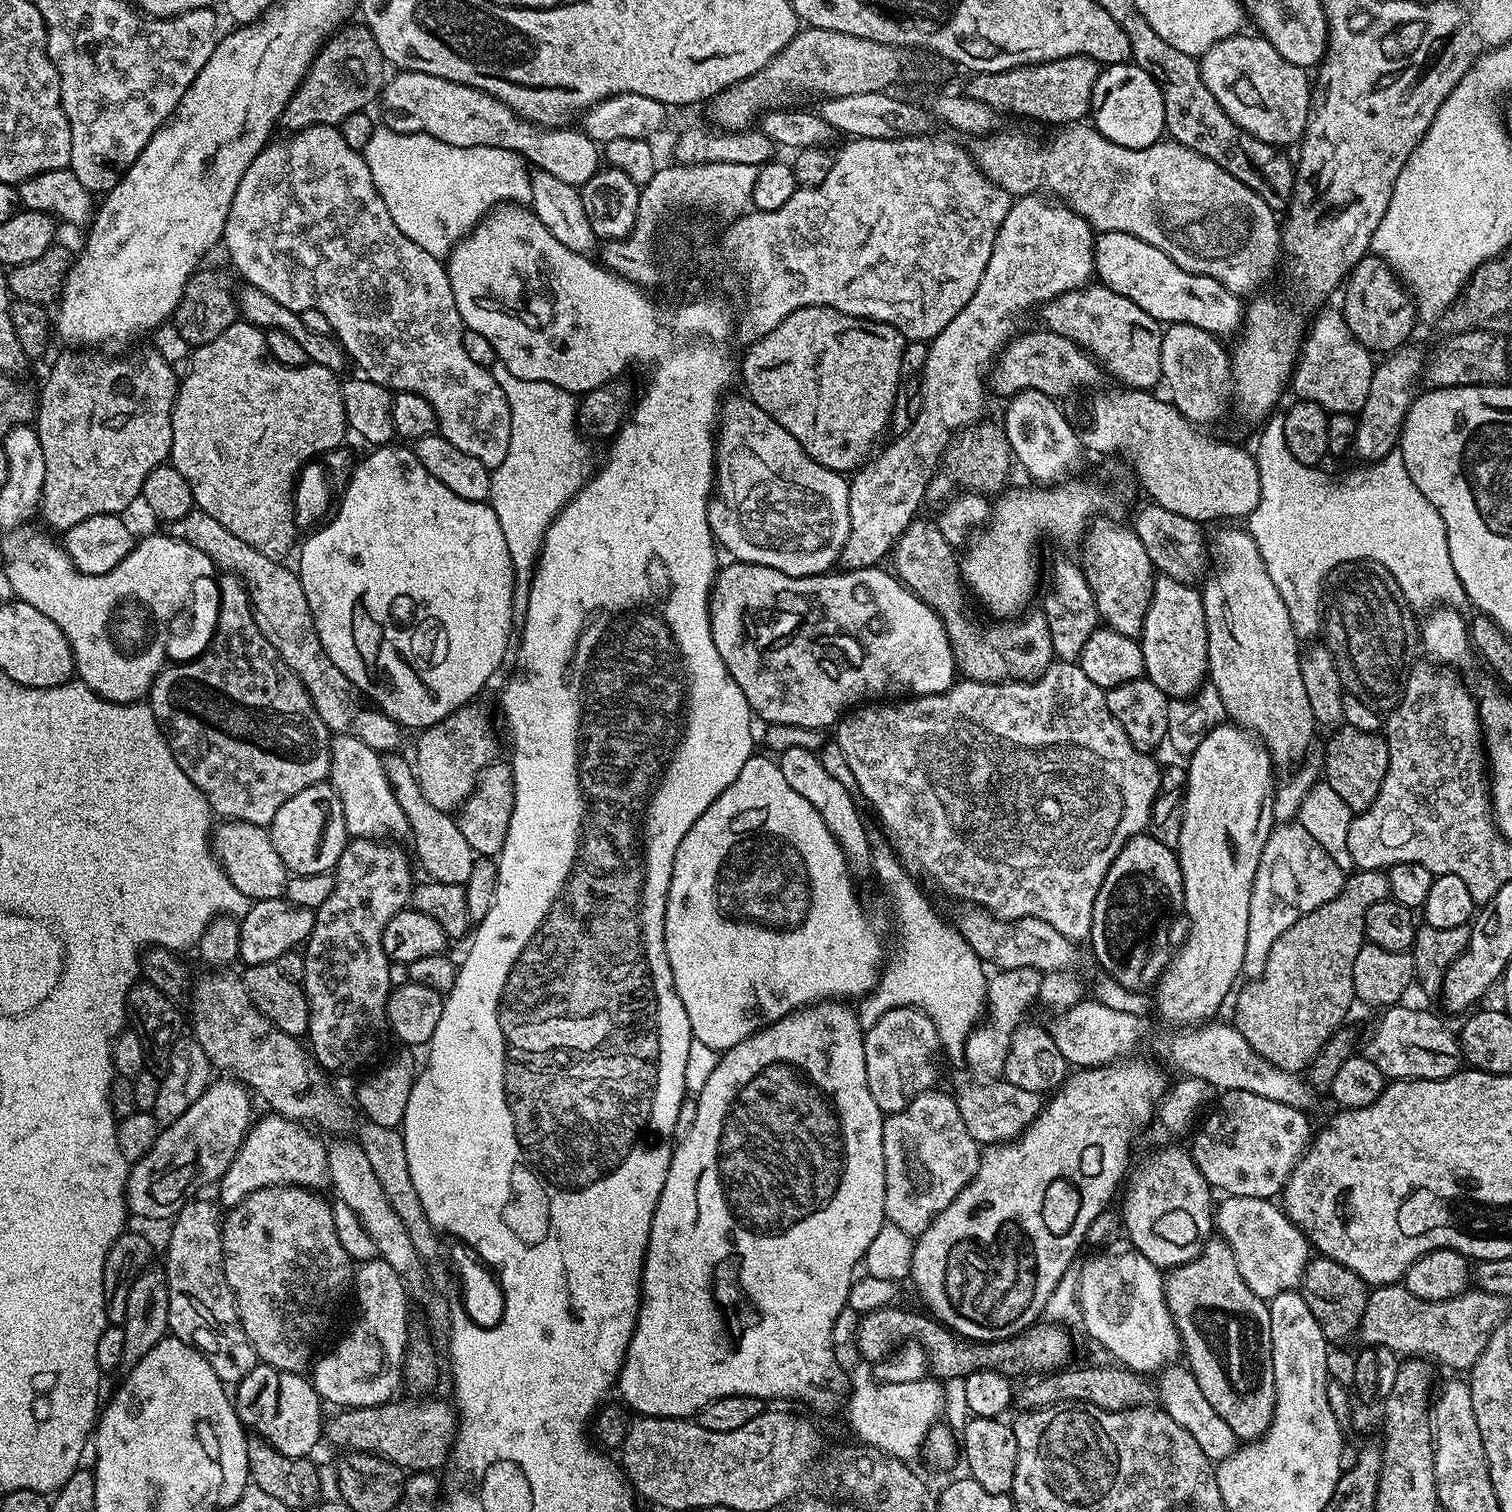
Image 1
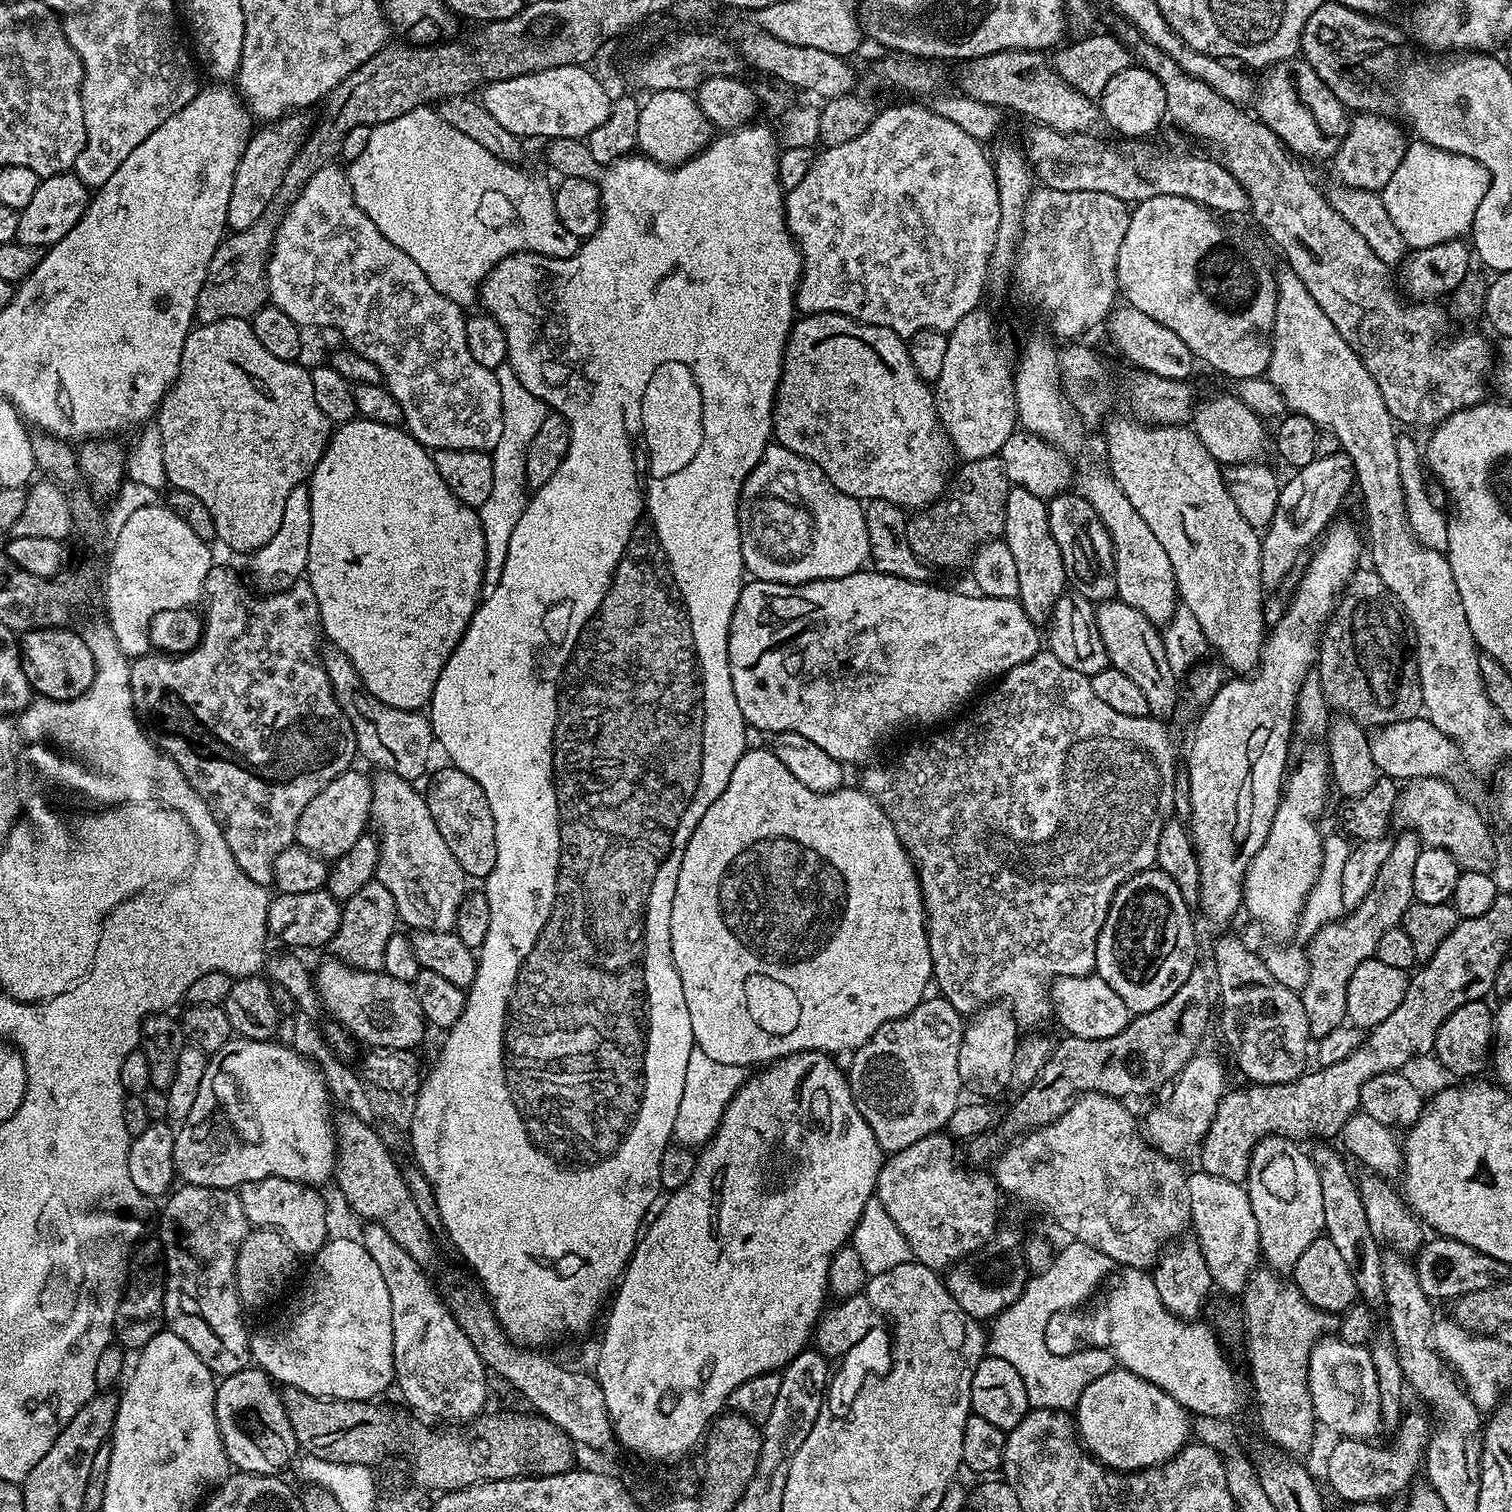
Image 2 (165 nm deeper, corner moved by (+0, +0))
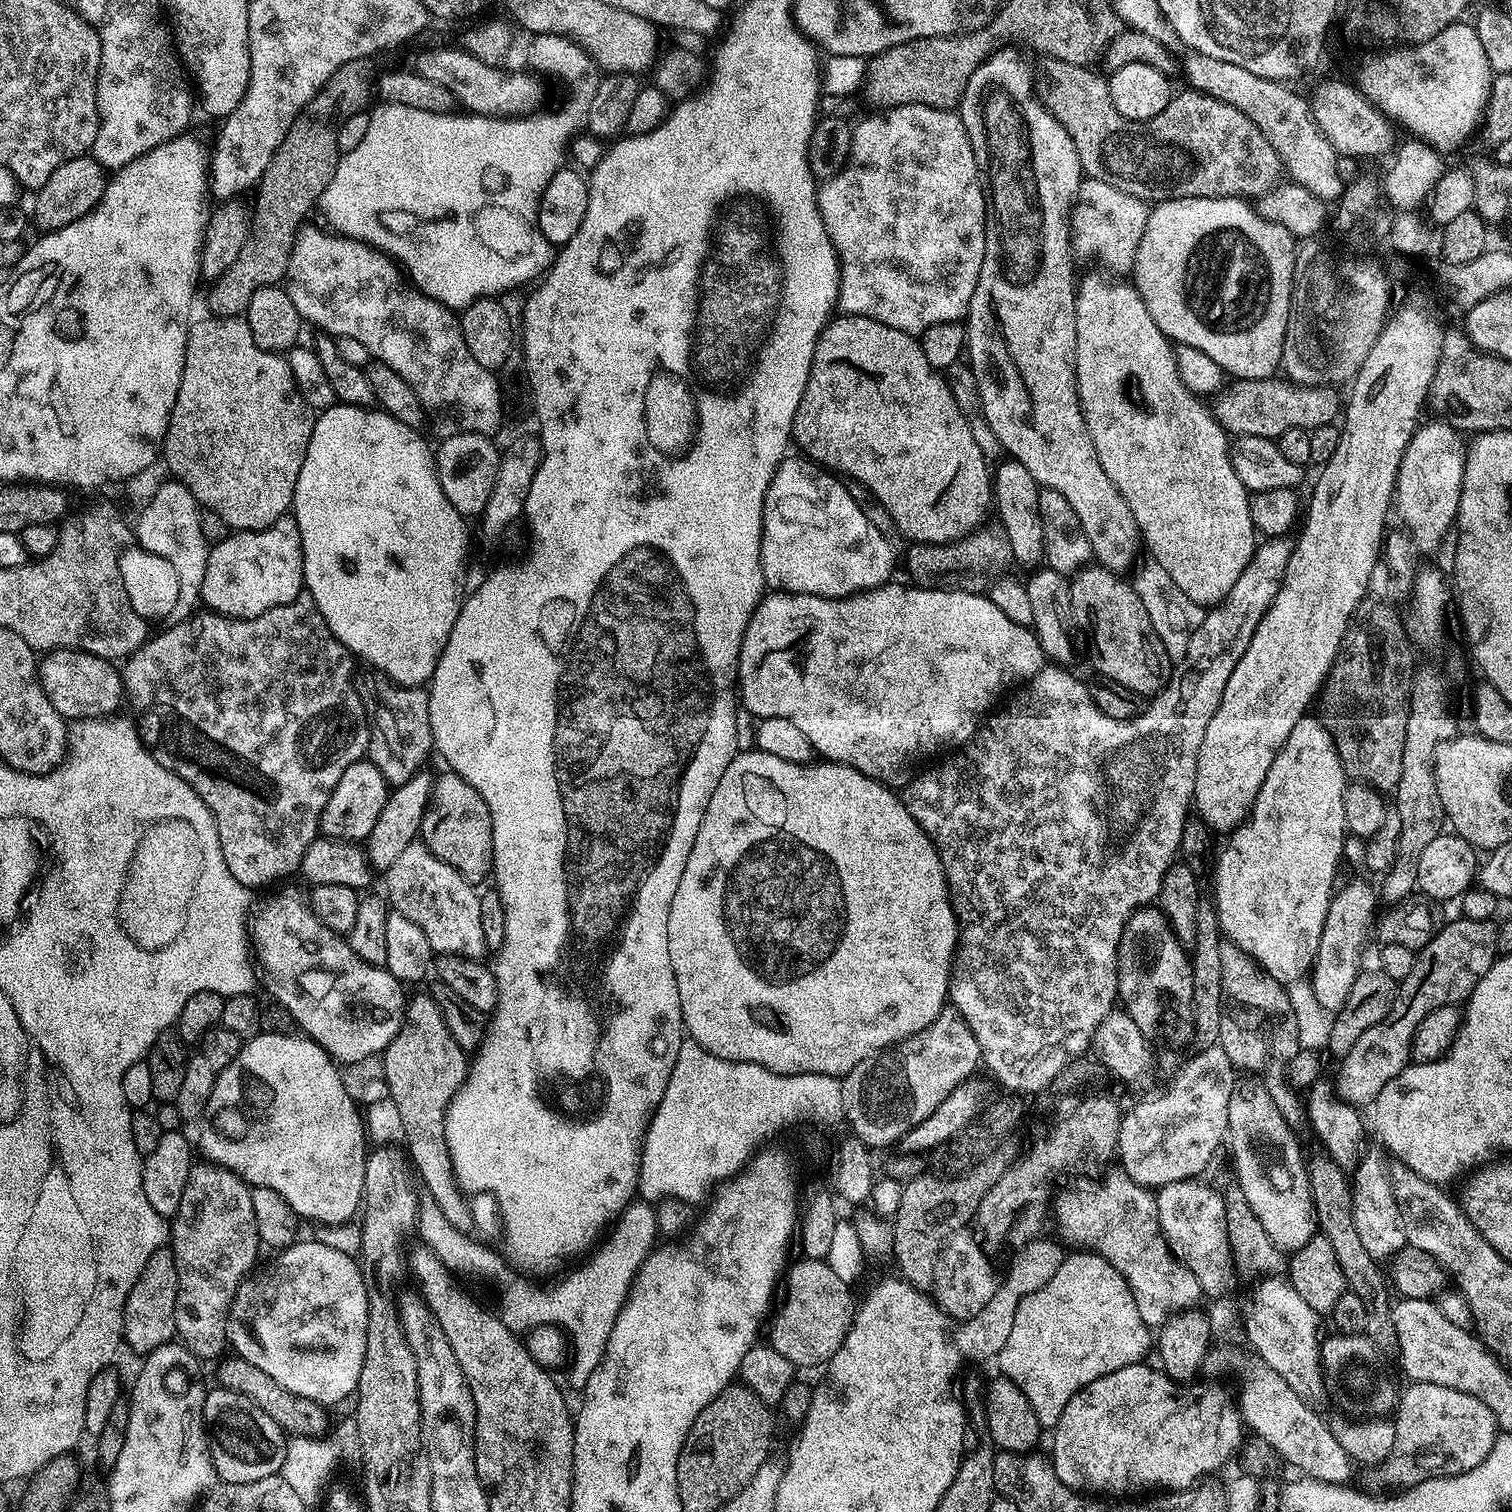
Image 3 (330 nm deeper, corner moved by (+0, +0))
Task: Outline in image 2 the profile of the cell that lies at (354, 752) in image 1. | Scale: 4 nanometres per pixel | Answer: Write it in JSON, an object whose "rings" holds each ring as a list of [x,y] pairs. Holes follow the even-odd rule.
{"rings":[[[377,771],[371,777],[372,782],[372,814],[371,827],[380,841],[380,857],[376,867],[376,880],[390,895],[394,897],[397,917],[409,924],[412,930],[434,930],[450,932],[456,927],[458,906],[466,891],[466,877],[462,866],[458,866],[454,854],[450,854],[450,846],[446,846],[438,826],[434,826],[434,818],[430,818],[430,806],[423,795],[415,792],[413,781],[403,780],[393,772]]]}

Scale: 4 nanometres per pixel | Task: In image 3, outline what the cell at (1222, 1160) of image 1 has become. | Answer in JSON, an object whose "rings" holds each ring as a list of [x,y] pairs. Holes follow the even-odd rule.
{"rings":[[[1457,918],[1445,928],[1443,925],[1436,936],[1416,952],[1414,970],[1399,981],[1390,1014],[1386,1014],[1378,1026],[1370,1026],[1370,1030],[1366,1030],[1366,1034],[1362,1034],[1362,1038],[1358,1038],[1358,1042],[1354,1042],[1354,1046],[1339,1061],[1340,1077],[1335,1077],[1334,1084],[1346,1103],[1371,1105],[1382,1086],[1408,1067],[1412,1035],[1414,1030],[1418,1030],[1418,1022],[1422,1022],[1430,1010],[1438,1010],[1438,1006],[1460,1006],[1467,1001],[1482,974],[1486,974],[1496,961],[1496,932],[1497,925],[1492,920]]]}

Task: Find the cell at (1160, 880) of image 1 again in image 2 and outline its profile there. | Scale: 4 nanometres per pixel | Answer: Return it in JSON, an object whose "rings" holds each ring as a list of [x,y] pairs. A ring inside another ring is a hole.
{"rings":[[[1155,866],[1134,874],[1114,894],[1108,907],[1106,922],[1102,922],[1102,930],[1098,934],[1096,947],[1095,975],[1108,983],[1110,990],[1126,1002],[1129,1013],[1139,1014],[1158,1010],[1162,1002],[1170,1002],[1174,994],[1178,994],[1178,986],[1190,978],[1190,974],[1198,967],[1196,960],[1196,928],[1192,925],[1193,909],[1189,908],[1186,898],[1174,886],[1170,874]]]}

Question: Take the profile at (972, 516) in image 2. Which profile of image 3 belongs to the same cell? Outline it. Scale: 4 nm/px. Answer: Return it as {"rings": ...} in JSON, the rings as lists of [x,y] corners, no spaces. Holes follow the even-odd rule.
{"rings":[[[977,530],[953,544],[912,544],[909,547],[908,557],[903,557],[902,564],[908,567],[907,579],[918,588],[937,588],[943,592],[975,592],[984,594],[989,591],[1007,573],[1008,567],[1013,567],[1014,561],[1010,542],[999,531],[984,532]]]}

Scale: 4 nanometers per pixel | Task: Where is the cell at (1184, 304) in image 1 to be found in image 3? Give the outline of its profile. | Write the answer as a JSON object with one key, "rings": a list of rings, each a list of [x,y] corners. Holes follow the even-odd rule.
{"rings":[[[1239,196],[1162,200],[1148,213],[1130,280],[1146,302],[1154,326],[1169,340],[1202,350],[1236,380],[1271,380],[1281,371],[1297,247],[1297,238],[1286,226],[1260,216]]]}

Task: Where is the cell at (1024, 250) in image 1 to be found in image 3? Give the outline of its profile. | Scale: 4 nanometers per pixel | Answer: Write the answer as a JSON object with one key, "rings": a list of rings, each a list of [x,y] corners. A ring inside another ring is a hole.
{"rings":[[[1091,178],[1081,179],[1080,193],[1076,195],[1076,202],[1072,206],[1070,223],[1075,243],[1080,244],[1088,252],[1094,252],[1100,259],[1116,268],[1121,268],[1121,273],[1128,274],[1132,271],[1132,262],[1138,254],[1138,242],[1142,242],[1142,230],[1146,230],[1149,205],[1143,200],[1134,198],[1114,186],[1106,186],[1106,182],[1098,182]]]}

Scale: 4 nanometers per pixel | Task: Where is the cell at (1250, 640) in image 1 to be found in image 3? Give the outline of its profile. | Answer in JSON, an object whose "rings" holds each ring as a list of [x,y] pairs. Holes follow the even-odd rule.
{"rings":[[[1088,272],[1081,275],[1076,290],[1076,358],[1074,371],[1076,374],[1076,393],[1080,399],[1080,409],[1086,422],[1086,430],[1090,434],[1090,442],[1094,442],[1094,450],[1098,454],[1098,462],[1102,462],[1102,470],[1106,470],[1106,478],[1114,482],[1118,494],[1126,498],[1126,506],[1130,506],[1130,514],[1134,514],[1134,522],[1140,531],[1143,547],[1148,548],[1147,555],[1174,578],[1174,586],[1186,594],[1196,604],[1215,606],[1230,594],[1234,582],[1238,582],[1238,574],[1246,570],[1250,558],[1258,547],[1258,533],[1250,518],[1248,505],[1250,493],[1242,486],[1242,478],[1234,474],[1232,454],[1230,451],[1230,436],[1216,421],[1213,409],[1208,408],[1201,397],[1194,395],[1182,382],[1176,361],[1176,348],[1173,341],[1154,326],[1154,318],[1150,318],[1150,310],[1146,310],[1146,302],[1138,294],[1136,285],[1127,279],[1115,280],[1104,272]]]}

